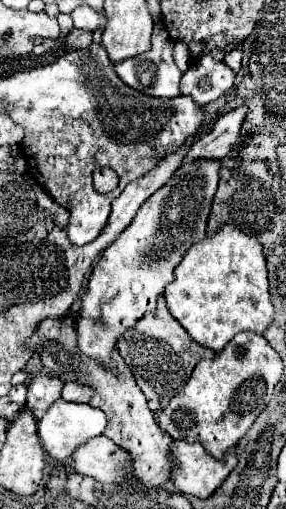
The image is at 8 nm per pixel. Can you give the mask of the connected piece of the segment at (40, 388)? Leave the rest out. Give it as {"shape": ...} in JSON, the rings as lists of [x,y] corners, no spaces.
{"shape":[[[37,375],[31,379],[27,389],[27,407],[33,411],[33,415],[39,419],[47,413],[47,409],[61,399],[63,381],[47,375]]]}

